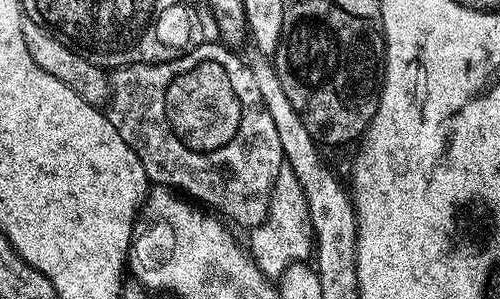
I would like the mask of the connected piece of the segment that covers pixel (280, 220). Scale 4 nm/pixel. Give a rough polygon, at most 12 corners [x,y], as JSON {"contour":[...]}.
{"contour":[[280,166],[268,214],[249,236],[250,257],[279,278],[311,259],[308,200]]}

